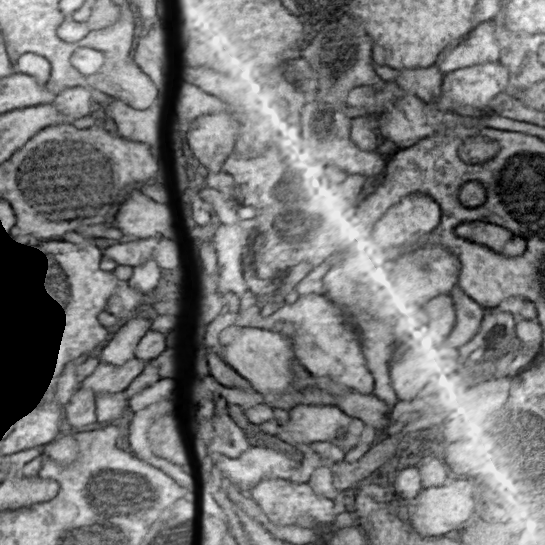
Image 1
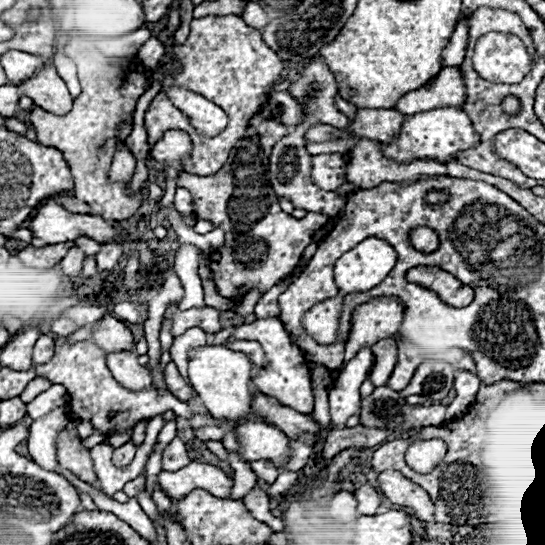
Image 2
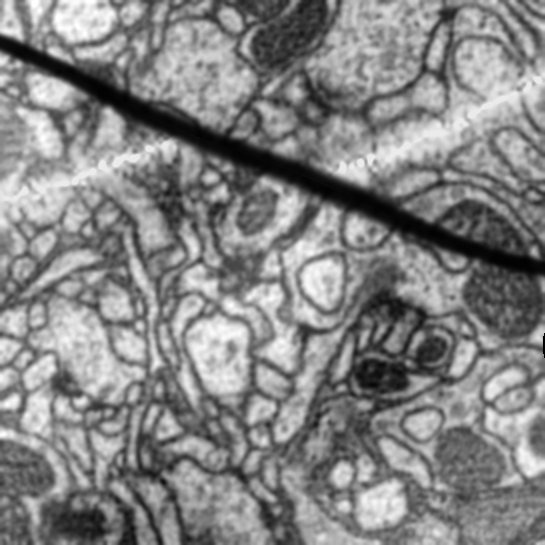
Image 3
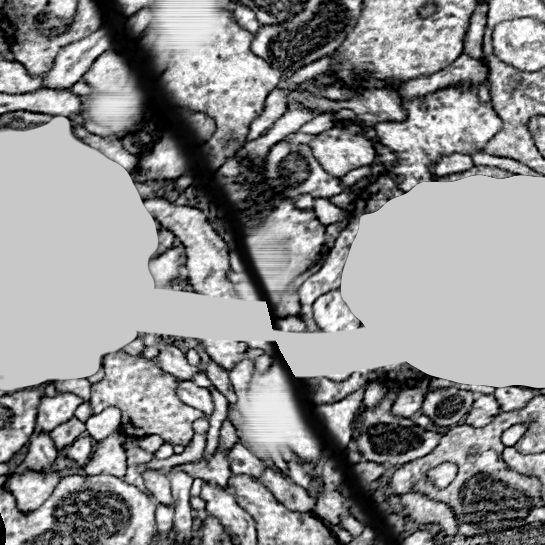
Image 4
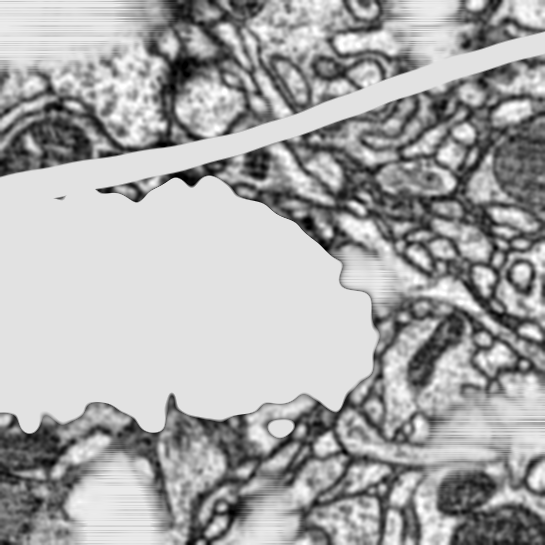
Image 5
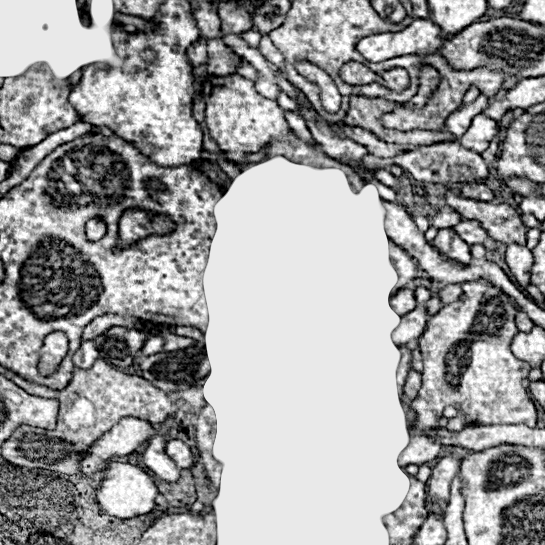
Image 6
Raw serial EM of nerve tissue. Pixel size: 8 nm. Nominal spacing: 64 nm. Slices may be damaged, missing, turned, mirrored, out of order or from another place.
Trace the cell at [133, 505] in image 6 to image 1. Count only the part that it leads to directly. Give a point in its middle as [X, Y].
[442, 508]

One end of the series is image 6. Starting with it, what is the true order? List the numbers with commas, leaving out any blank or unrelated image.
6, 5, 4, 3, 2, 1

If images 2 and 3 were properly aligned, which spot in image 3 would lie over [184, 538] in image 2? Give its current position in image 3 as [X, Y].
[171, 511]

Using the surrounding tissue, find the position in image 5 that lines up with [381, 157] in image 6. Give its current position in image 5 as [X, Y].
[351, 172]

